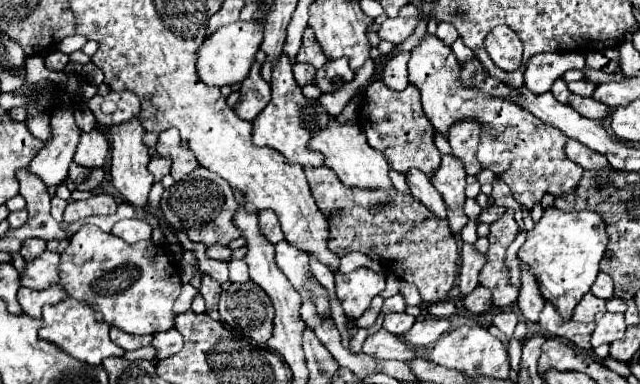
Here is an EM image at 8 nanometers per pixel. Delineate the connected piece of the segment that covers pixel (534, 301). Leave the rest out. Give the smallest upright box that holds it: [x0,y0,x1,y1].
[517,271,545,323]

